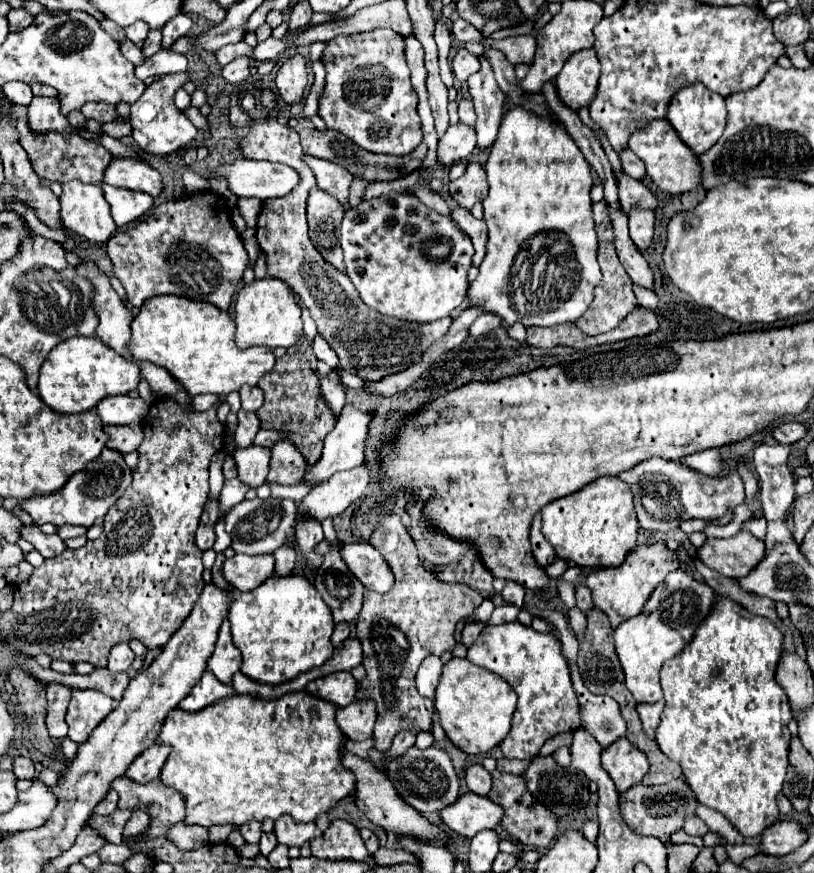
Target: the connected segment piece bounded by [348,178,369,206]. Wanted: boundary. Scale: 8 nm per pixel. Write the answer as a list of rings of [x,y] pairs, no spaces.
[[[354,178],[350,186],[350,194],[349,194],[349,204],[350,206],[355,206],[357,202],[361,202],[361,196],[363,196],[363,192],[365,192],[365,186],[367,186],[369,182],[365,182],[365,180],[360,178]]]

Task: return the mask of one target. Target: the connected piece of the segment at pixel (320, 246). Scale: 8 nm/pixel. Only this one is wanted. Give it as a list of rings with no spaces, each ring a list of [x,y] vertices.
[[[317,186],[311,188],[307,200],[309,238],[327,262],[345,272],[339,248],[339,224],[343,220],[343,212],[345,210],[339,200],[335,200],[335,196],[323,192]]]

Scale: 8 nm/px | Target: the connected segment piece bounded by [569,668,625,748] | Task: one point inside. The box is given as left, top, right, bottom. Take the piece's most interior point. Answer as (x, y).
(600, 716)

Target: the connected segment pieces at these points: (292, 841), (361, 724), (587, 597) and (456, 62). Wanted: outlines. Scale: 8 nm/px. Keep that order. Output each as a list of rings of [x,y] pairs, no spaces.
[[[283,816],[275,822],[275,836],[279,840],[279,844],[285,846],[303,846],[305,842],[321,836],[321,830],[315,826],[315,822],[307,822],[307,824],[295,824],[289,816]]]
[[[365,700],[361,704],[349,704],[347,708],[337,710],[337,722],[339,730],[347,740],[361,742],[365,738],[371,738],[373,724],[375,724],[375,704],[371,700]]]
[[[579,584],[579,586],[577,586],[577,590],[575,590],[575,600],[577,600],[577,606],[579,606],[583,612],[587,612],[587,610],[593,606],[593,602],[591,602],[591,590],[589,590],[585,584]]]
[[[461,48],[461,50],[457,50],[457,54],[451,60],[451,68],[453,68],[457,82],[465,82],[471,74],[475,74],[479,70],[479,60],[471,52]]]

